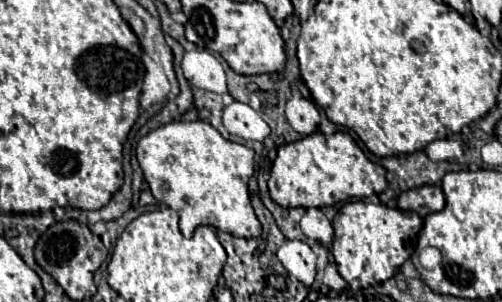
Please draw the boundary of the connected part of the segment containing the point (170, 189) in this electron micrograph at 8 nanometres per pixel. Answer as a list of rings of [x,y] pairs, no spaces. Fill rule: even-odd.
[[[196,120],[158,126],[138,142],[136,156],[154,198],[178,212],[180,232],[186,238],[202,224],[232,236],[260,236],[262,226],[250,206],[248,194],[248,180],[254,174],[252,148],[226,140],[212,124]]]

